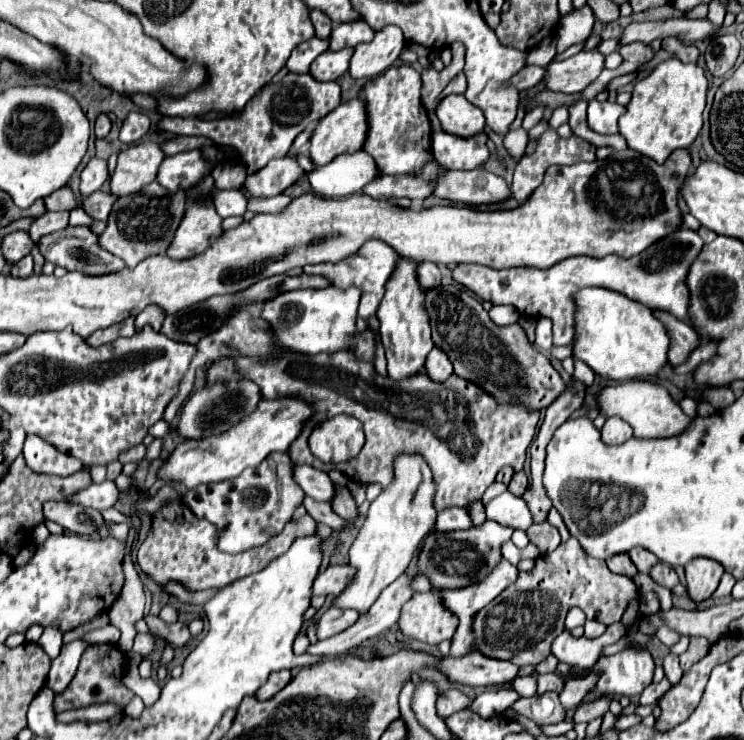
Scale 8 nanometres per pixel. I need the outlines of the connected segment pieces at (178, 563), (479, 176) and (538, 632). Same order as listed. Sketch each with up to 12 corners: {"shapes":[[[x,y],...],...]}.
{"shapes":[[[168,500],[138,548],[160,588],[224,588],[264,570],[294,538],[306,514],[266,544],[232,556],[210,522]],[[484,168],[446,170],[434,194],[466,206],[508,200],[504,178]],[[576,538],[474,618],[478,650],[538,664],[572,606],[606,626],[636,584]]]}

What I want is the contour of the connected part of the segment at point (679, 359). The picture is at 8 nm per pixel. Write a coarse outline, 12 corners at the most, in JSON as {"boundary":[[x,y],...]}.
{"boundary":[[652,310],[670,336],[668,364],[682,364],[698,346],[696,332],[664,310]]}

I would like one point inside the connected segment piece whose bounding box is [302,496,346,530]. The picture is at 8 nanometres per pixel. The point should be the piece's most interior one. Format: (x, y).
(322, 512)

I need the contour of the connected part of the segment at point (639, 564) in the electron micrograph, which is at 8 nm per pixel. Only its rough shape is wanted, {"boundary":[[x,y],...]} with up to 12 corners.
{"boundary":[[632,548],[628,552],[632,564],[640,572],[648,570],[658,562],[656,556],[644,548]]}

